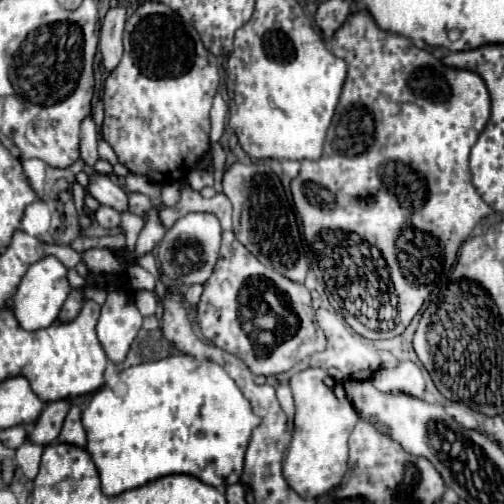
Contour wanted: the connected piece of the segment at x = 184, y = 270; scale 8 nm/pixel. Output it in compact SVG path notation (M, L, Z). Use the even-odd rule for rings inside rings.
M189 214L177 220L177 224L167 230L165 238L157 246L157 256L161 262L161 270L171 278L177 280L181 286L191 284L203 284L217 262L219 256L219 244L221 244L221 226L217 216L213 214ZM193 248L193 250L189 250Z

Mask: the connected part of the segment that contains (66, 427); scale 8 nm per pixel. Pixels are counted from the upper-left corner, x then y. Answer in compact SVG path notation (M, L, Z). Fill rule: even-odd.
M71 406L69 414L63 422L59 442L73 444L73 446L79 446L79 448L85 446L87 440L85 440L85 430L83 430L83 424L81 424L81 408L79 406Z

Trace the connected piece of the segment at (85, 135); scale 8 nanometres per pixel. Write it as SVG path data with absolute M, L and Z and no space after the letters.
M91 116L81 126L81 158L89 166L93 166L99 160L99 154L97 154L97 130L95 130L95 124L93 124Z

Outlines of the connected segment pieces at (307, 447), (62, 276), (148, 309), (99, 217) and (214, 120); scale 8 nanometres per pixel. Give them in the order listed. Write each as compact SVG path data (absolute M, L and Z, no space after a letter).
M307 368L295 374L289 384L295 398L295 430L283 462L283 476L299 496L317 498L341 484L347 472L347 440L359 414L343 388L321 368Z
M47 256L39 262L35 262L33 266L29 266L27 274L23 276L23 280L19 282L19 286L13 294L13 312L15 312L15 318L21 324L21 328L33 332L33 330L51 326L57 320L57 314L59 314L69 290L71 290L71 286L67 282L67 268L55 256Z
M139 290L139 292L135 294L135 302L137 302L137 308L139 308L139 312L141 312L143 316L151 316L151 314L155 314L155 310L157 310L157 296L155 296L155 292Z
M99 206L99 210L95 212L95 220L99 222L99 226L103 228L119 228L121 224L121 214L109 206Z
M215 94L213 100L213 108L211 108L211 146L217 144L223 136L223 128L225 128L225 120L227 120L227 104L221 98L221 94Z

